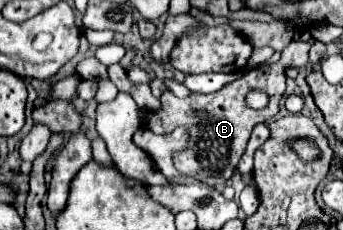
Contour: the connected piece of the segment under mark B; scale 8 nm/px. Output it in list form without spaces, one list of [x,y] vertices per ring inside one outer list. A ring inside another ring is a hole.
[[[263,63],[261,67],[251,69],[241,79],[237,79],[229,87],[223,87],[217,93],[209,93],[209,95],[191,93],[189,97],[179,99],[171,91],[165,89],[159,99],[161,109],[157,109],[157,111],[143,109],[141,119],[143,119],[143,127],[157,135],[169,135],[173,129],[185,127],[189,131],[189,145],[187,145],[187,149],[173,153],[175,167],[183,175],[193,177],[209,187],[223,187],[229,181],[229,177],[233,175],[233,171],[247,147],[251,129],[257,123],[271,121],[279,113],[279,103],[281,103],[283,93],[285,93],[283,65],[281,63],[277,63],[277,65]],[[251,89],[263,89],[269,93],[271,101],[265,109],[253,111],[253,109],[245,107],[245,93]]]

